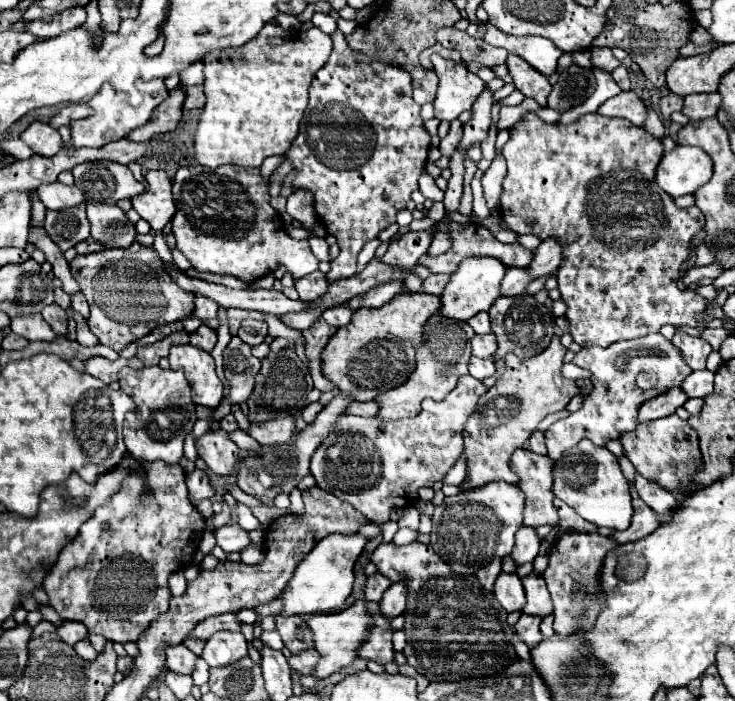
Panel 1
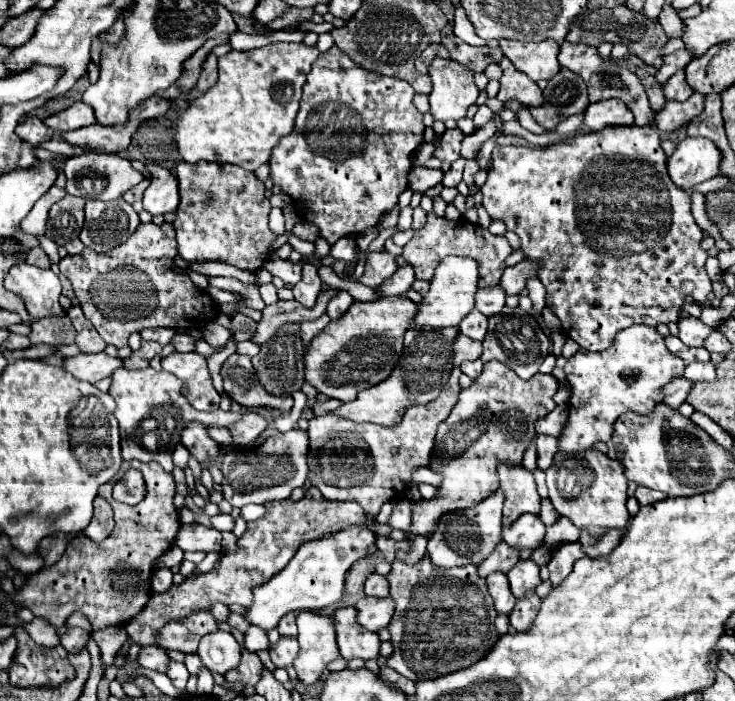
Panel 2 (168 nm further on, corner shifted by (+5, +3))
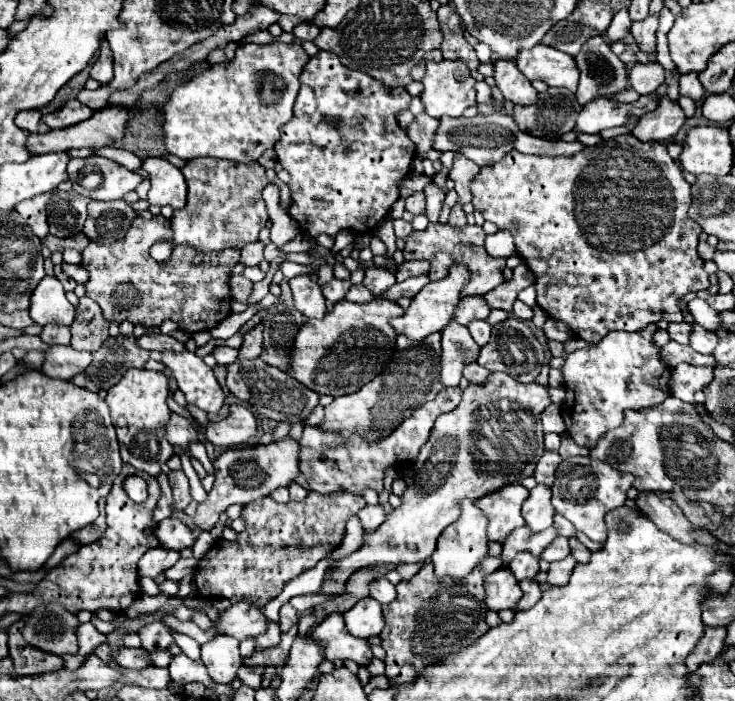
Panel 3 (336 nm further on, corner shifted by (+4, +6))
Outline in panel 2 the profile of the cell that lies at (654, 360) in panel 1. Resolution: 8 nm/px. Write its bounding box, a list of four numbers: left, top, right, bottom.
[559,325,683,451]

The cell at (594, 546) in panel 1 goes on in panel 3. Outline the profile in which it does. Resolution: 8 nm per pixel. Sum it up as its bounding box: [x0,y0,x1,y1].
[548,554,576,584]

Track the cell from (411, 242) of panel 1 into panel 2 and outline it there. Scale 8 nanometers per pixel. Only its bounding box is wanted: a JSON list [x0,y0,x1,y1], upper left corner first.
[359,251,397,287]

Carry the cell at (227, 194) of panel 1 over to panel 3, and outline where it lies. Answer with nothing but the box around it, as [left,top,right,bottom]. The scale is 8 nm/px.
[172,158,268,252]

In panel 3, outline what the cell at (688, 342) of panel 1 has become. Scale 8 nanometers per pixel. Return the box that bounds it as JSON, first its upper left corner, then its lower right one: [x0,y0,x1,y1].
[662,340,714,366]

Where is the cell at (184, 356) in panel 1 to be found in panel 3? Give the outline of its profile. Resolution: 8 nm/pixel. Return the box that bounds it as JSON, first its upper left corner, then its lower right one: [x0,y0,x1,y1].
[162,352,224,412]

